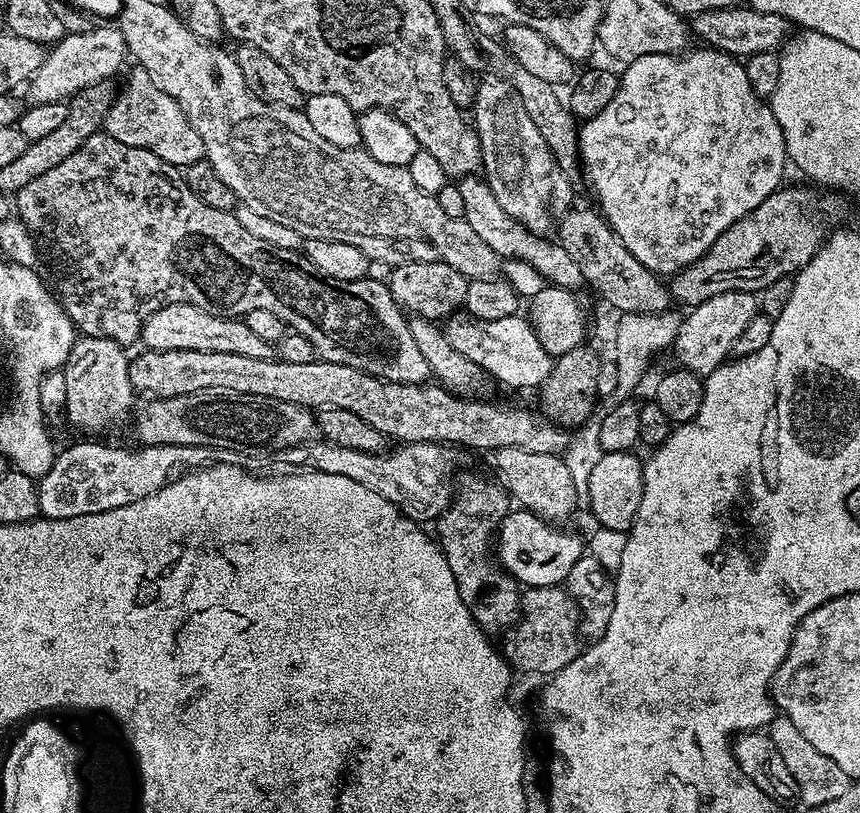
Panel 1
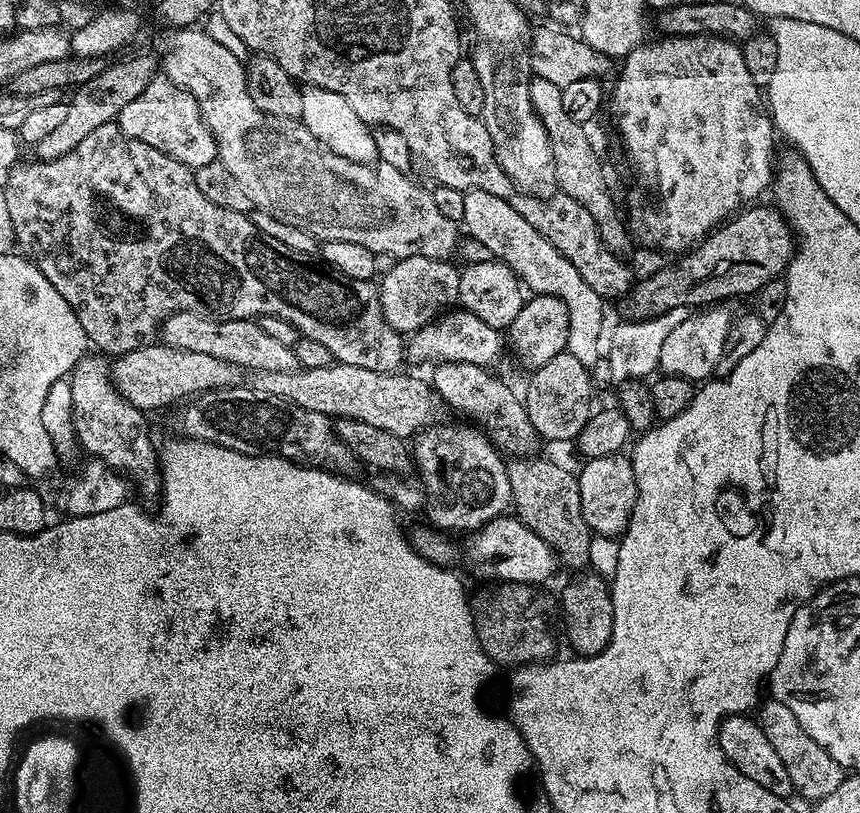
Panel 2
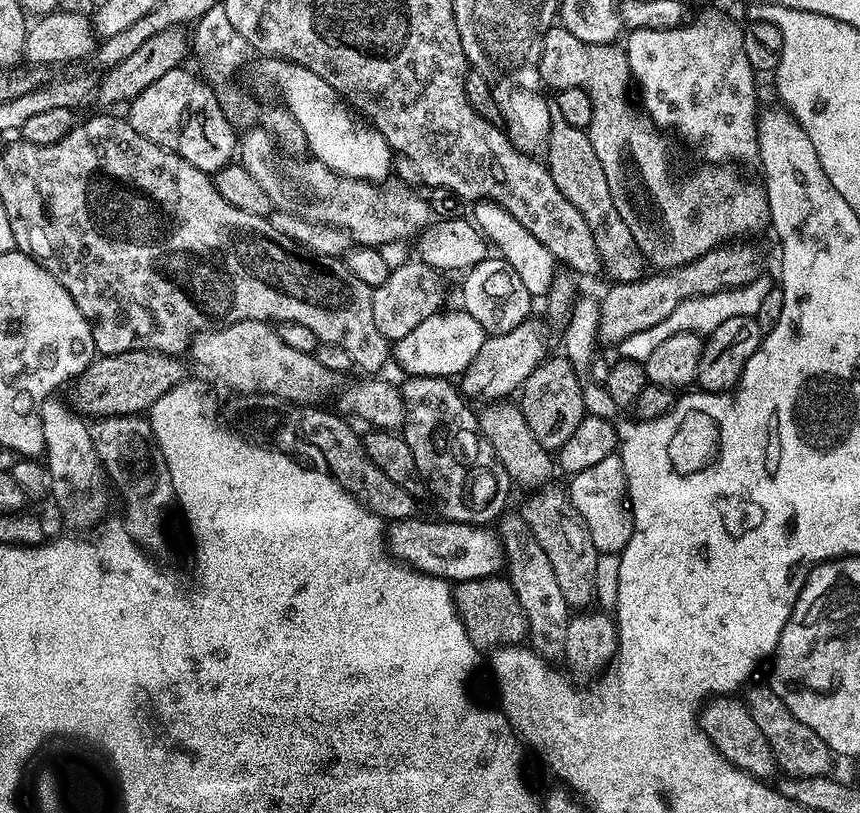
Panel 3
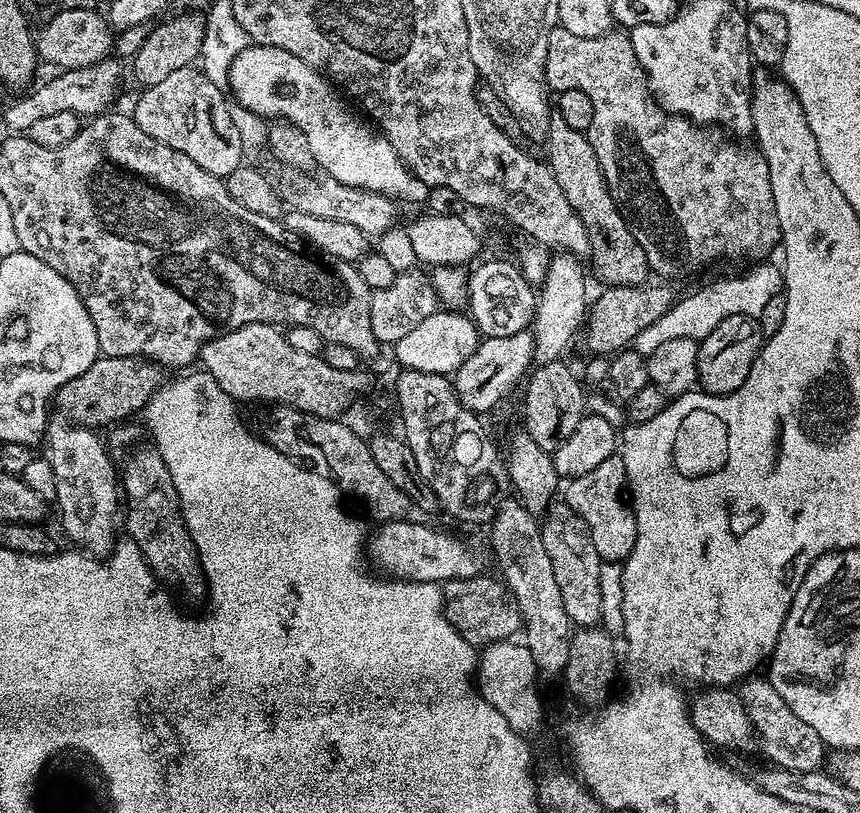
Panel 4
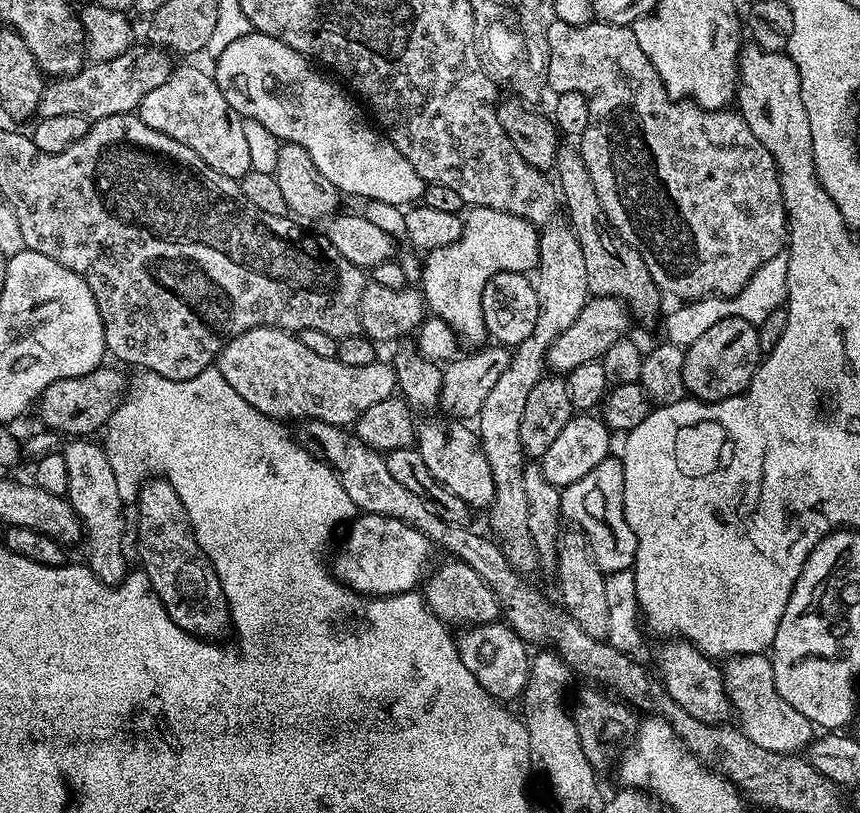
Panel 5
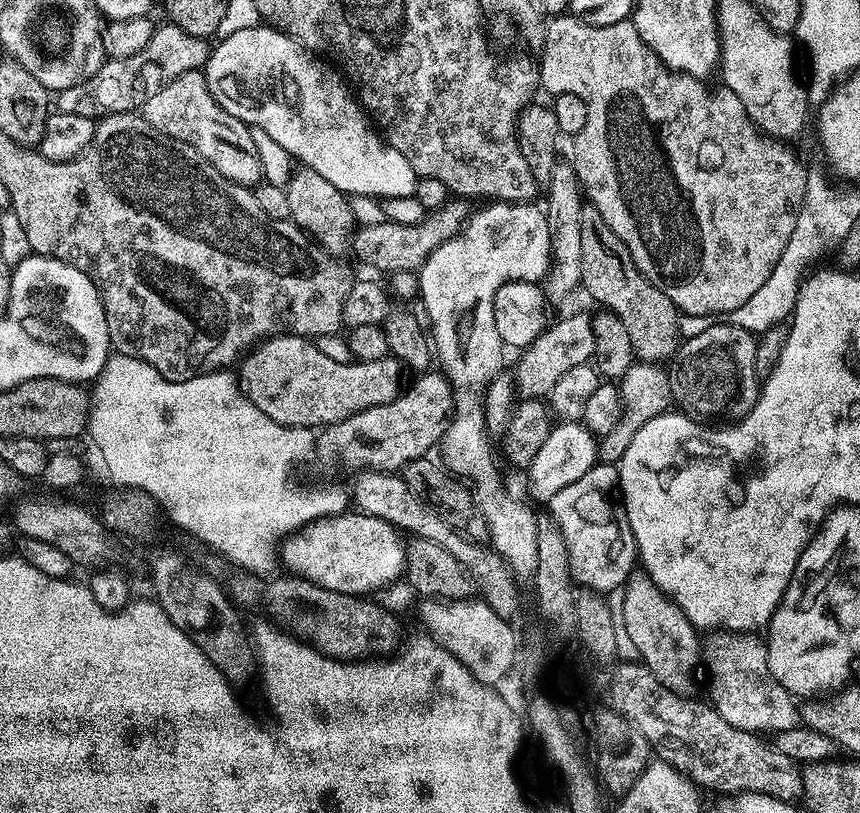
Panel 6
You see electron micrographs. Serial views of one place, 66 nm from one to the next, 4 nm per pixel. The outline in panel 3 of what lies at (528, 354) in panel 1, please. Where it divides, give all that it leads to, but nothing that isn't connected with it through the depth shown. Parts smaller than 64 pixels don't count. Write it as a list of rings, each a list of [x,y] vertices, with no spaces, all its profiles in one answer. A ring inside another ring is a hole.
[[[441,310],[417,327],[405,338],[395,341],[392,356],[409,376],[456,378],[463,375],[467,367],[479,354],[488,335],[474,317],[466,311]]]

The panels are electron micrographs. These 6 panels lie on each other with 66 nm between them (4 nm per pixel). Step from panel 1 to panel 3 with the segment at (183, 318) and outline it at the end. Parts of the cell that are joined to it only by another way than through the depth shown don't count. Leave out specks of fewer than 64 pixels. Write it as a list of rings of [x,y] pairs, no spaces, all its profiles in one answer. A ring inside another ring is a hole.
[[[243,320],[223,326],[205,328],[195,333],[190,343],[190,356],[236,394],[279,396],[282,400],[308,402],[315,392],[324,388],[330,374],[310,353],[286,346],[271,323],[263,320]]]

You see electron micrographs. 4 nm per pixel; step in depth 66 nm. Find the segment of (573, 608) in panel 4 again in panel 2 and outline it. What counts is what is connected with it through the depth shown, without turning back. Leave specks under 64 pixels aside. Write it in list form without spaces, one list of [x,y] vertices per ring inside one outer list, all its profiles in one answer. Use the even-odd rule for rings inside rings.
[[[517,457],[507,463],[513,511],[551,546],[563,565],[565,563],[570,568],[585,569],[589,565],[593,535],[582,514],[579,477],[542,457]]]

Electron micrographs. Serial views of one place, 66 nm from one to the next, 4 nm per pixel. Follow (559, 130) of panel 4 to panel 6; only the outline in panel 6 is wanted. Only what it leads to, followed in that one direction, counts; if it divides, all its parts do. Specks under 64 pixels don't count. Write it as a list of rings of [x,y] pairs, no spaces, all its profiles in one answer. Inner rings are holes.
[[[587,202],[582,206],[582,288],[598,303],[605,304],[603,307],[613,312],[622,322],[622,326],[626,326],[630,342],[634,342],[634,350],[641,361],[664,362],[675,357],[676,350],[682,343],[678,309],[674,306],[674,302],[670,302],[670,298],[666,298],[666,294],[662,294],[662,290],[658,290],[658,286],[654,286],[654,282],[644,277],[642,270],[638,270],[622,238],[618,238],[618,234],[614,234],[614,230],[606,226],[606,218],[602,218],[596,207]]]

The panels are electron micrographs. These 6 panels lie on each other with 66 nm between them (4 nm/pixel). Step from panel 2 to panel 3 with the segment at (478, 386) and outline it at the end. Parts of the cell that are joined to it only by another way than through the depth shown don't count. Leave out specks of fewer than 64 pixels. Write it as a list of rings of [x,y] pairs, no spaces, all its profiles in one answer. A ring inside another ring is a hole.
[[[493,399],[484,402],[478,408],[478,419],[480,421],[480,434],[488,439],[496,457],[500,459],[500,465],[508,472],[513,485],[532,486],[534,488],[547,483],[553,476],[554,456],[549,449],[534,438],[530,426],[526,426],[526,418],[522,414],[519,403],[511,399]]]

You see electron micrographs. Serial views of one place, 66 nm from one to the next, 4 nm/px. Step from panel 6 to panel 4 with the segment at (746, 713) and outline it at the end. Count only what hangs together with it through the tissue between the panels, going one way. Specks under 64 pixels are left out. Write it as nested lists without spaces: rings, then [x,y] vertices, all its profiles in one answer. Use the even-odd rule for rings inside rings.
[[[760,676],[747,677],[739,687],[740,696],[744,700],[747,716],[754,726],[758,737],[759,747],[764,747],[764,752],[769,756],[771,763],[778,768],[794,770],[795,772],[814,772],[825,763],[826,746],[822,738],[802,718],[798,718],[782,702],[778,690],[774,690],[773,684],[767,680],[767,677]],[[822,763],[822,764],[820,764]]]

